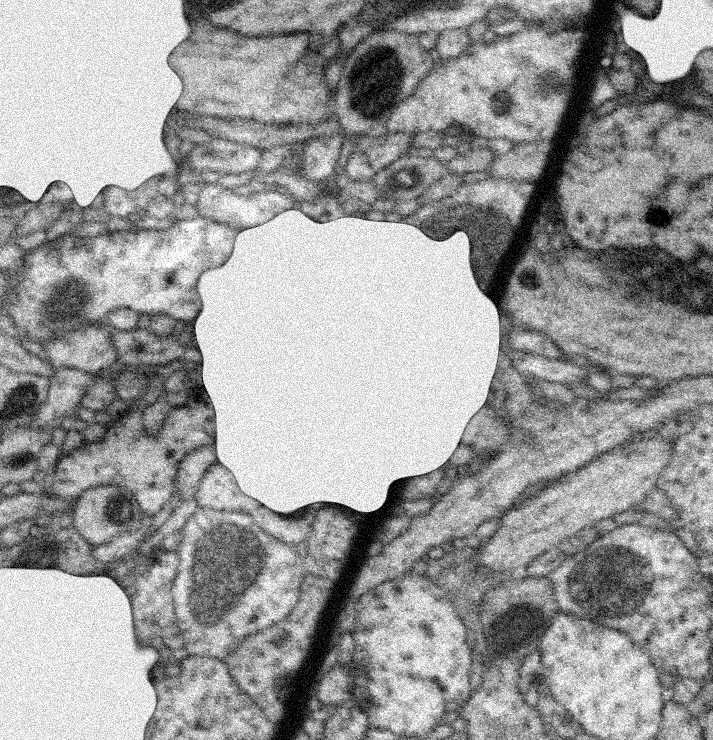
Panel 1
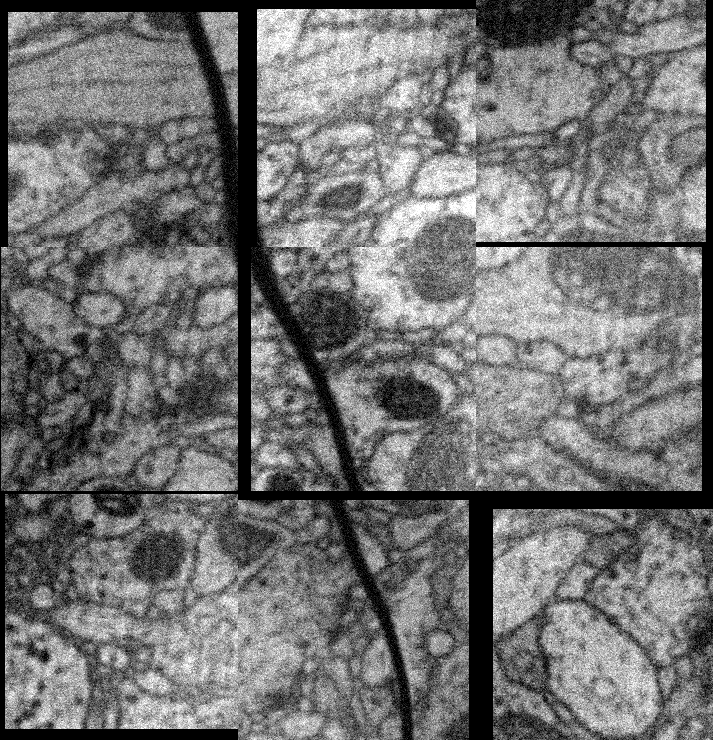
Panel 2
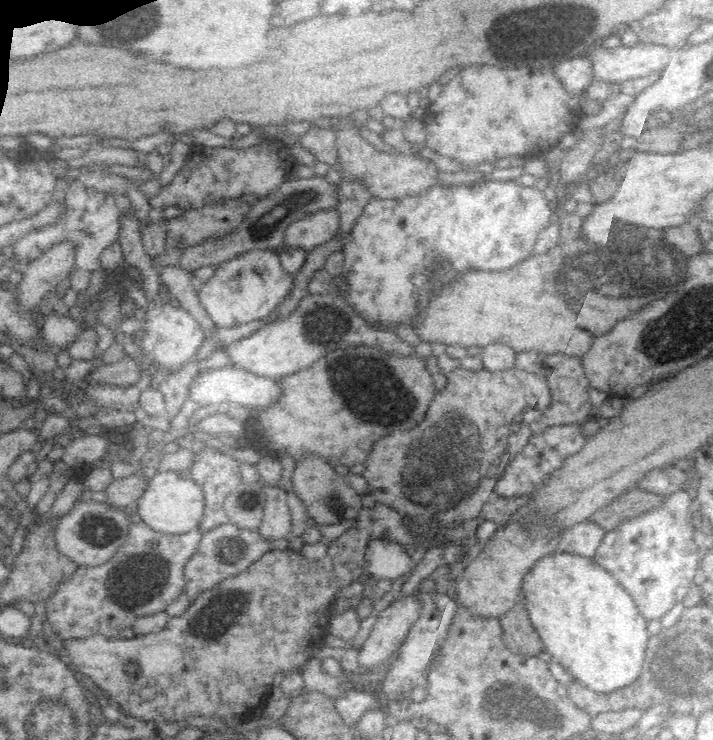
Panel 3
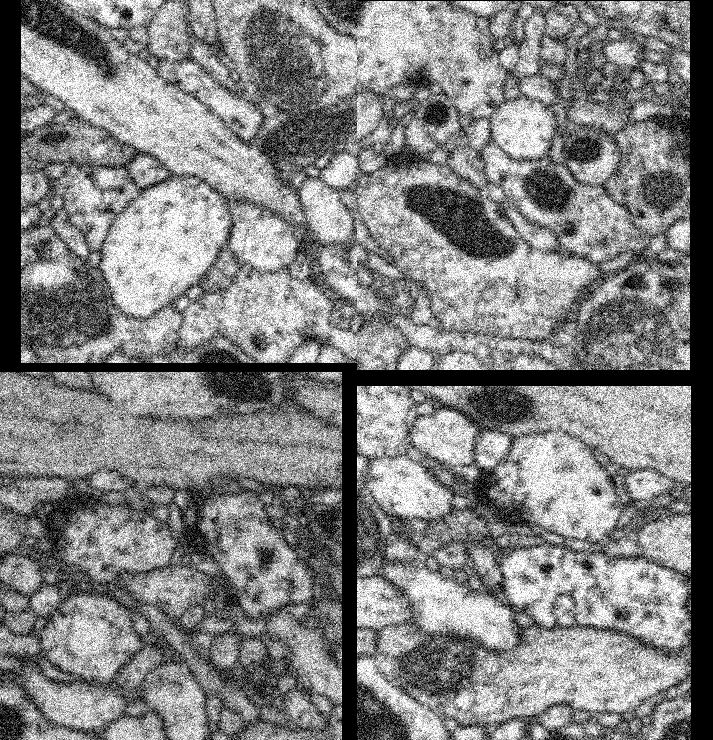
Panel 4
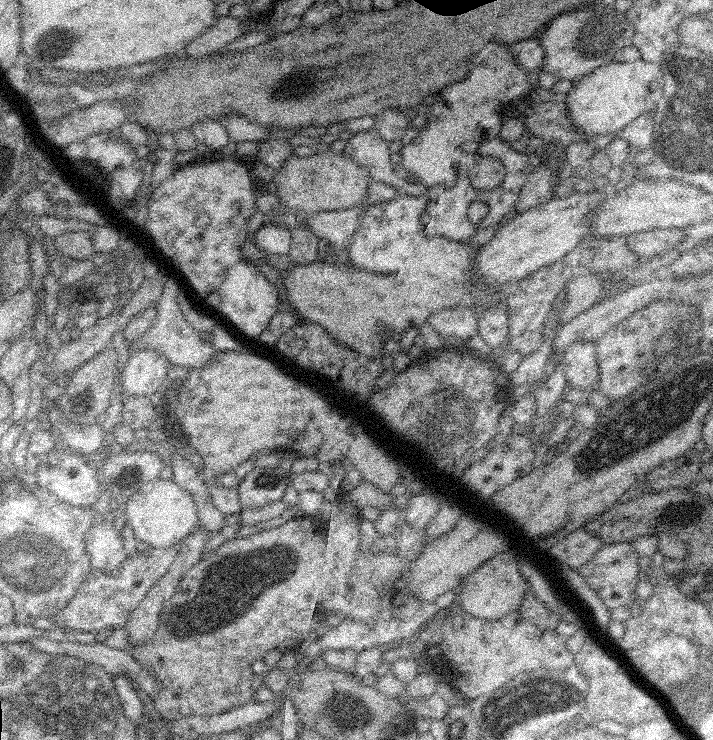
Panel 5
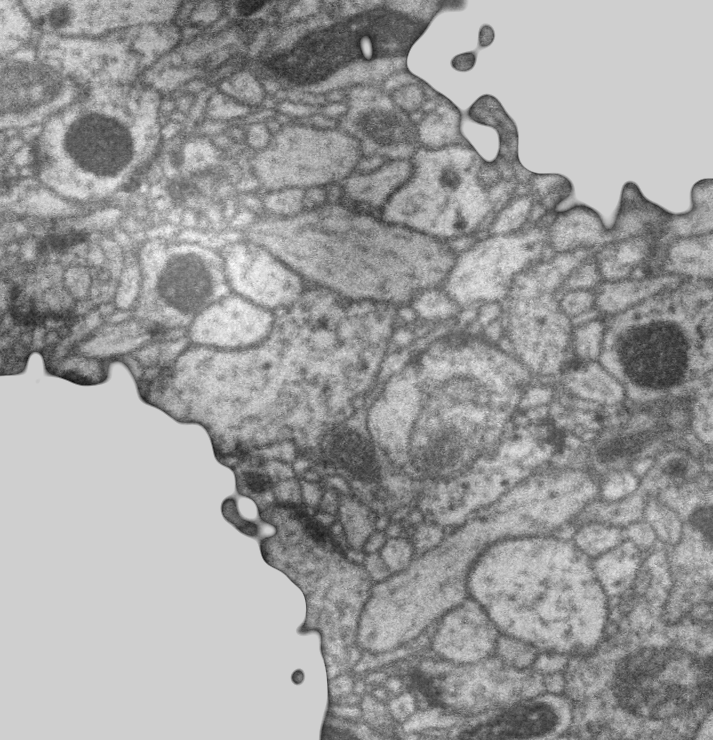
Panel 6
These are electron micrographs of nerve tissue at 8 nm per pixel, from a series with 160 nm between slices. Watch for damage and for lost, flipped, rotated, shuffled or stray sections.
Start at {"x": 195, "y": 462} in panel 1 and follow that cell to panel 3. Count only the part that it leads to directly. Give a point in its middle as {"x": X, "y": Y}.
{"x": 126, "y": 491}

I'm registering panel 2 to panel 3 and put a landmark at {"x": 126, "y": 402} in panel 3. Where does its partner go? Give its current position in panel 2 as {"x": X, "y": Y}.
{"x": 144, "y": 382}

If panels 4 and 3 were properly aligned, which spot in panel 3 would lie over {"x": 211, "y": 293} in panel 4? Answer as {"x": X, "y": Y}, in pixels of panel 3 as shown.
{"x": 527, "y": 656}

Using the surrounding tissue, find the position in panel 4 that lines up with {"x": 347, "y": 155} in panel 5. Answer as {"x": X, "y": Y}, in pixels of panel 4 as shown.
{"x": 685, "y": 513}

